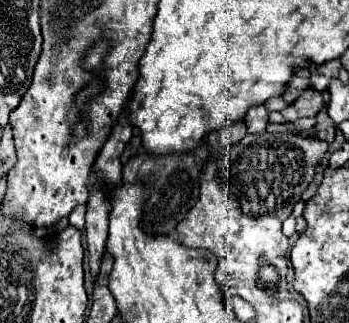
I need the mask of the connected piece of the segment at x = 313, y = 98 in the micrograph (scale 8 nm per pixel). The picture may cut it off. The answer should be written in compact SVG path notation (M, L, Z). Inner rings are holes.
M306 89L300 99L292 105L288 105L282 115L288 119L288 121L296 121L300 117L316 117L318 111L324 107L324 99L318 91L314 89Z

